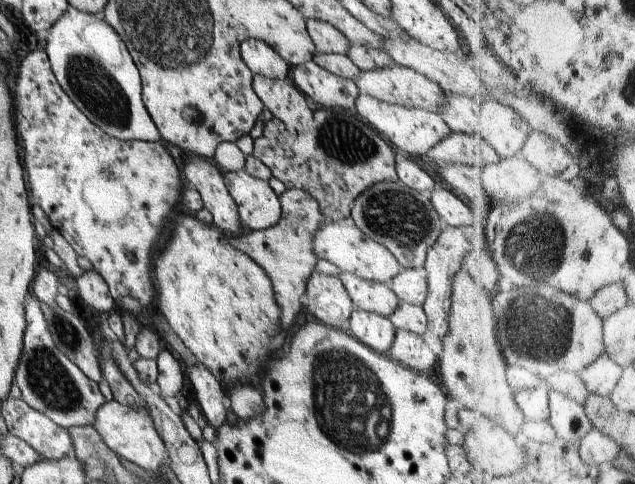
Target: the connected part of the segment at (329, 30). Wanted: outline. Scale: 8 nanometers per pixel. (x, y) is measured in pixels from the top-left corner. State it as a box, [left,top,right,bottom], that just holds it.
[306,19,350,54]

